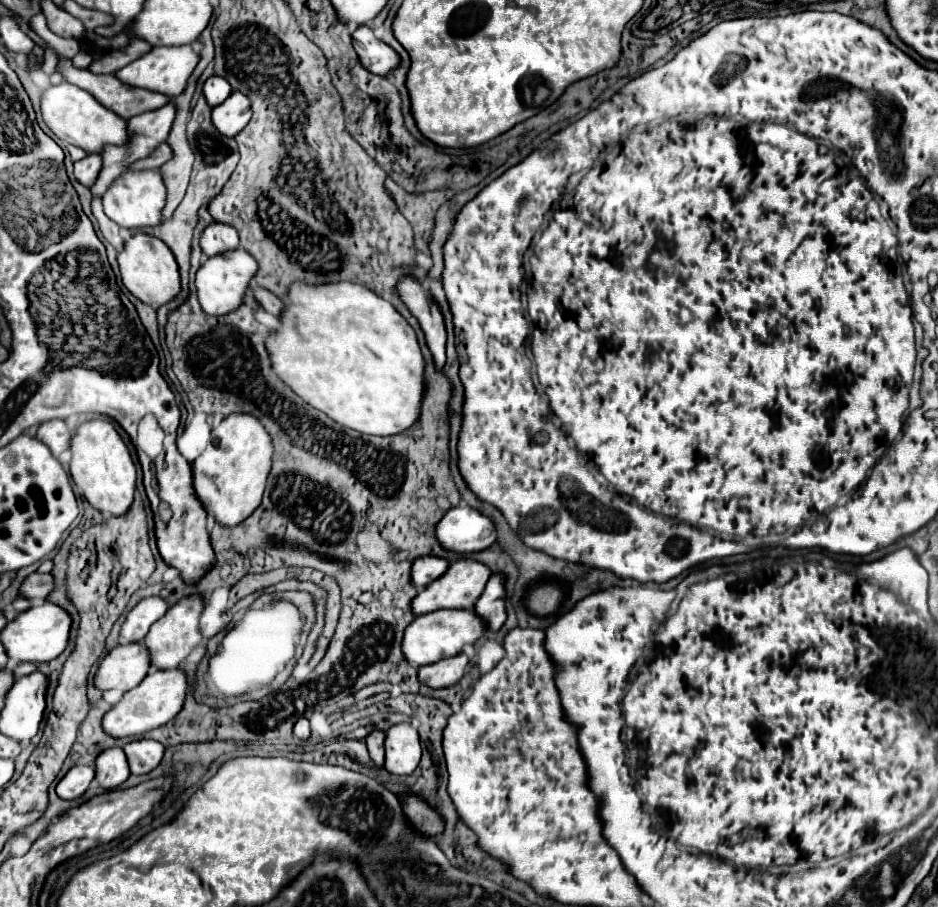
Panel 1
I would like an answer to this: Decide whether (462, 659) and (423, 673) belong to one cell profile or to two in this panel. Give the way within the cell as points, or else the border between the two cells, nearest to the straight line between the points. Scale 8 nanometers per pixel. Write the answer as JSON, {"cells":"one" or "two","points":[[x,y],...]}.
{"cells":"one","points":[[443,668]]}

